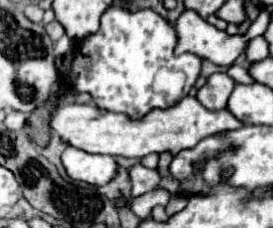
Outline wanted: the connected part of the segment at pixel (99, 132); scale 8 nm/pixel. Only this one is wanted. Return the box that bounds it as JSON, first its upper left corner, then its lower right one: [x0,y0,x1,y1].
[51,97,243,157]

